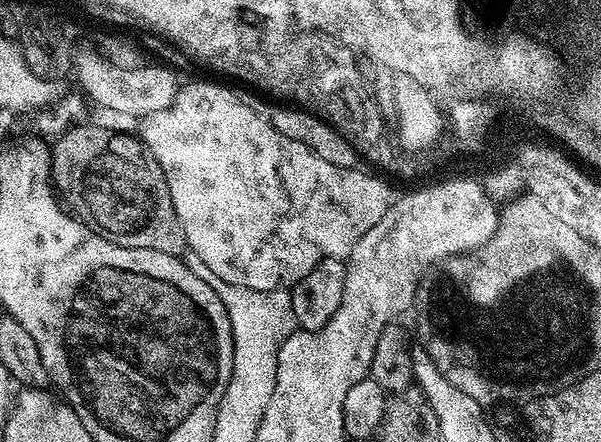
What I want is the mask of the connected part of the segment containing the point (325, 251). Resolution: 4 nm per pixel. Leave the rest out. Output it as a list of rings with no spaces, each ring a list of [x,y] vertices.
[[[189,82],[186,86],[184,83],[168,106],[142,117],[139,124],[141,124],[139,131],[141,141],[163,168],[163,176],[169,185],[171,200],[181,221],[188,249],[194,250],[201,257],[199,260],[201,266],[212,268],[219,276],[223,276],[223,280],[227,280],[227,284],[239,284],[243,288],[256,290],[292,288],[324,258],[348,259],[355,244],[359,244],[362,236],[371,232],[371,228],[375,228],[375,224],[379,224],[379,220],[383,220],[383,216],[389,211],[391,205],[389,186],[383,179],[376,178],[373,174],[364,174],[364,169],[361,168],[353,170],[337,168],[334,164],[320,159],[307,144],[288,139],[287,136],[277,132],[264,113],[256,114],[235,91],[228,90],[225,86],[216,86],[213,82]]]

